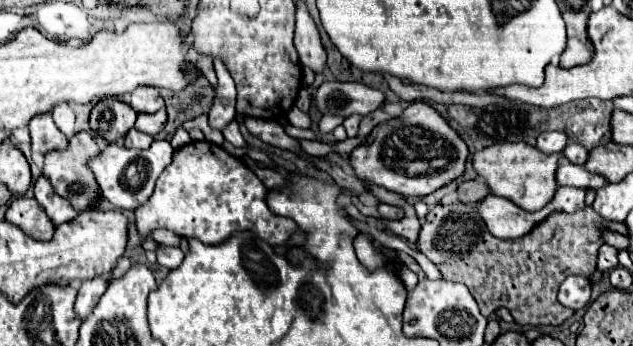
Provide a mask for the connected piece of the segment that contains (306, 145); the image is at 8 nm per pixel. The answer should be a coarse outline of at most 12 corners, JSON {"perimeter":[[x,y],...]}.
{"perimeter":[[297,139],[301,149],[310,156],[324,158],[330,145]]}

